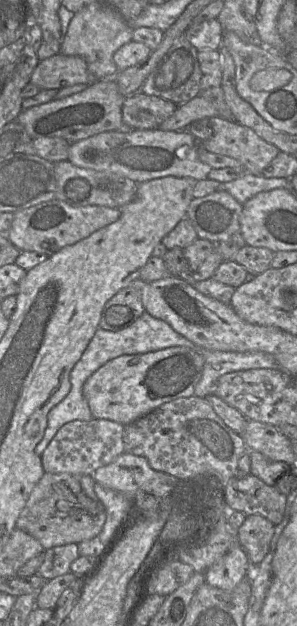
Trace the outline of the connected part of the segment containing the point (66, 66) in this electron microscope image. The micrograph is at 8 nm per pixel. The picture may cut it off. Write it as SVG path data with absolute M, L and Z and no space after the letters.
M62 53L41 60L34 69L31 80L42 89L60 90L76 84L91 84L95 79L88 71L86 61L80 56Z

